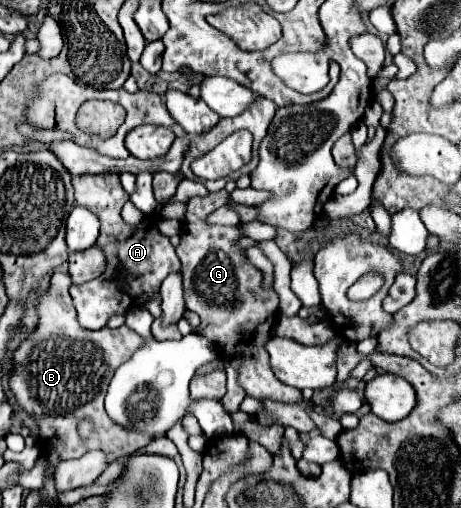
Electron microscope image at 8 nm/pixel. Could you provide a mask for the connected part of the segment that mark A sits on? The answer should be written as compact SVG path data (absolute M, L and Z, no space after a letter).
M78 175L72 177L72 185L76 197L74 205L90 209L100 219L100 237L96 245L104 251L108 265L102 277L84 285L72 285L70 295L74 299L78 323L86 329L102 329L112 315L124 315L130 307L140 307L152 301L158 295L162 281L170 273L180 271L180 259L168 237L158 231L158 223L162 221L160 215L144 215L138 227L124 223L120 211L128 201L128 195L122 189L118 175Z

